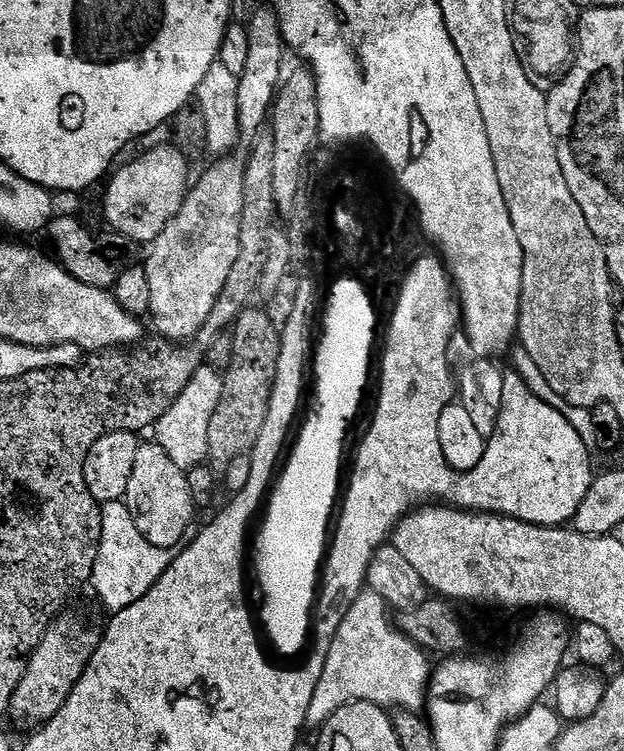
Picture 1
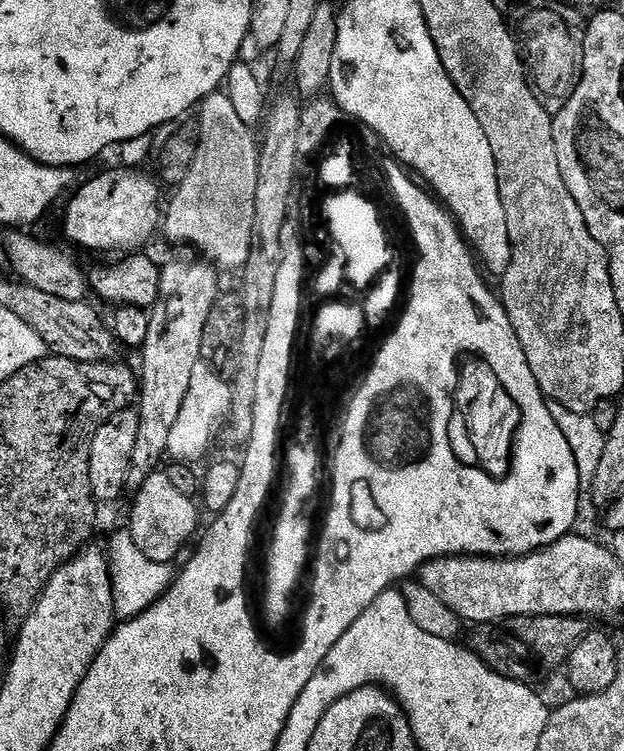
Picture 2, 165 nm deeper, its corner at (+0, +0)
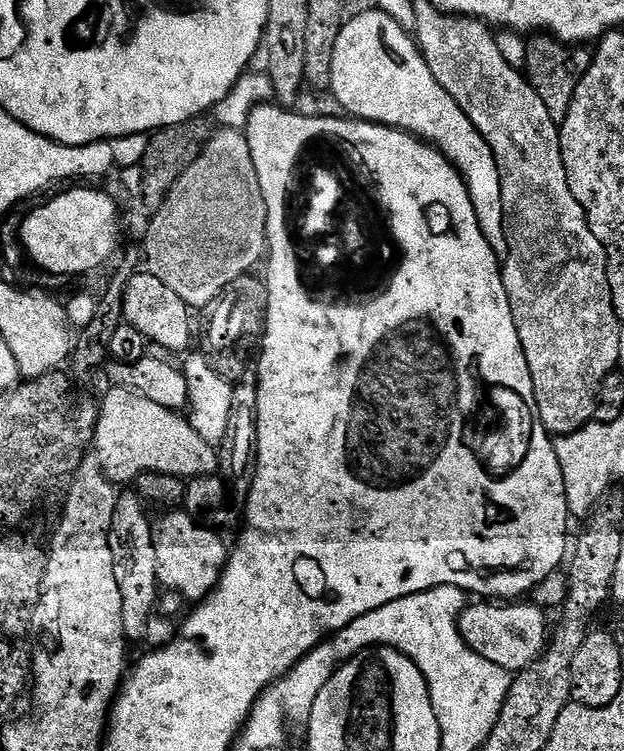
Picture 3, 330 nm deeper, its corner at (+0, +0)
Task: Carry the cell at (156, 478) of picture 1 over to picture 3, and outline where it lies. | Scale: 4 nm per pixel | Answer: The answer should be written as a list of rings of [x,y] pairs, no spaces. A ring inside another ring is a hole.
[[[187,511],[169,512],[163,519],[164,521],[161,524],[159,521],[158,527],[155,529],[156,541],[154,542],[154,550],[158,554],[158,578],[161,589],[168,591],[169,588],[172,592],[181,592],[186,599],[192,600],[191,602],[205,600],[224,572],[224,566],[228,562],[229,545],[224,545],[219,531],[201,524],[193,516],[189,516]]]

